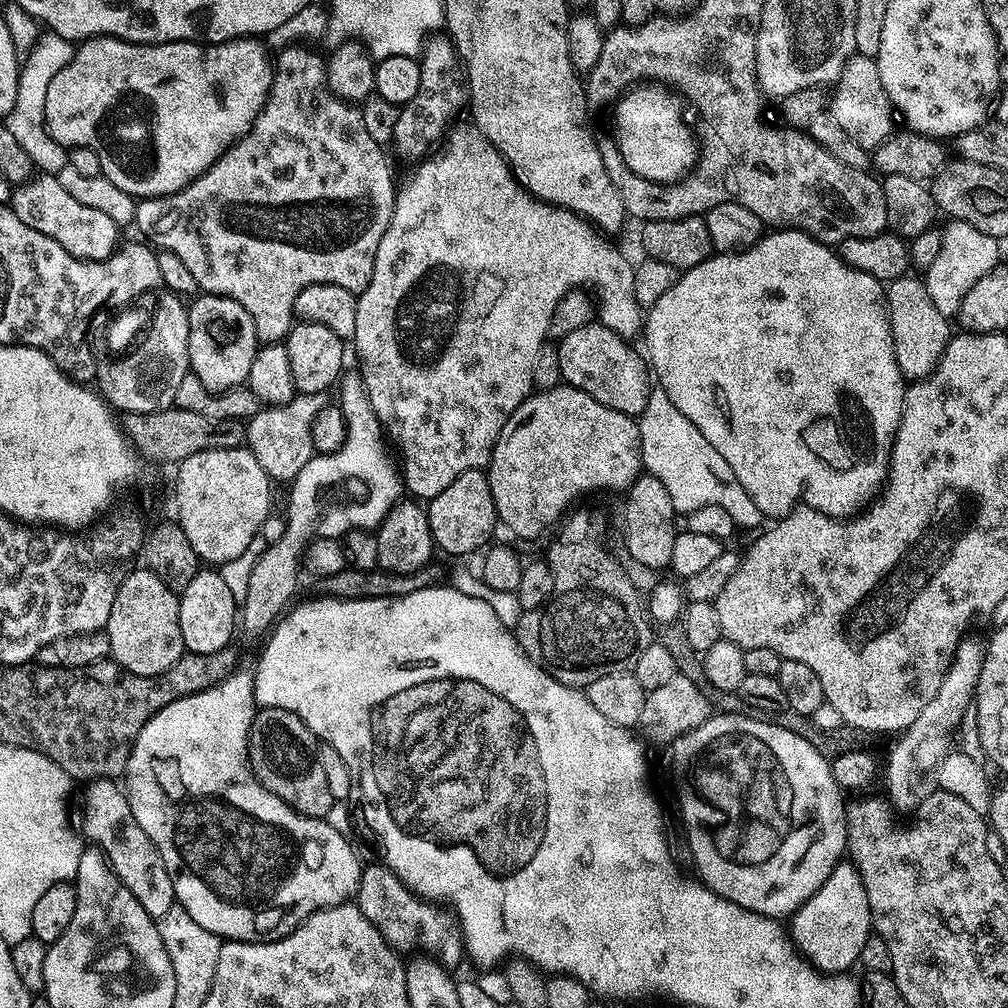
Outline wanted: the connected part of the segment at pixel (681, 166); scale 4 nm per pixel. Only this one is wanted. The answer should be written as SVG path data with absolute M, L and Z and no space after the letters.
M636 86L615 101L614 132L618 137L622 158L634 174L659 184L671 183L680 179L692 166L698 155L698 140L680 113L679 102L664 86Z

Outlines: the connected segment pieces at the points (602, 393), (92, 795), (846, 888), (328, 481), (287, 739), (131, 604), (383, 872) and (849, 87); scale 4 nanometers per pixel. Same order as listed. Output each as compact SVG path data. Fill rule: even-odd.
M593 322L582 326L582 330L566 334L558 344L560 378L571 388L590 394L590 398L602 402L602 406L638 418L646 410L650 372L641 353L639 356L612 328L615 327L604 322Z
M94 780L87 785L84 792L84 828L82 832L88 836L108 859L108 865L116 873L121 884L142 902L142 910L154 918L159 918L176 903L174 886L170 874L166 870L166 862L162 862L162 854L150 842L150 834L138 826L134 818L134 810L130 810L128 793L116 780Z
M841 862L822 886L798 909L790 920L790 935L799 951L825 974L842 974L859 961L866 938L873 931L866 892L856 867Z
M345 371L339 381L339 388L338 403L346 418L346 440L336 452L313 455L312 460L306 462L306 466L302 466L295 480L291 481L292 493L288 496L288 525L285 526L284 533L276 541L272 540L265 552L258 557L250 573L250 583L247 585L246 598L242 603L242 628L252 636L258 636L264 631L267 633L285 615L289 607L288 599L296 592L296 571L298 573L301 571L301 556L311 541L317 537L336 538L355 528L375 530L380 527L389 510L401 499L402 472L386 443L386 433L374 414L374 406L370 406L368 391L359 371Z
M260 708L248 731L248 764L256 781L270 794L278 794L304 816L327 817L334 803L330 786L326 786L326 773L320 761L321 741L306 726L298 714L285 708Z
M146 566L133 567L125 576L123 582L118 586L118 594L114 598L114 606L110 606L110 618L106 625L106 631L110 638L110 656L116 663L121 664L126 670L130 670L134 674L142 674L143 676L157 676L166 670L170 670L174 666L174 662L178 662L178 658L185 655L186 649L182 642L182 626L180 625L180 598L177 593L170 590L170 586L166 586L166 582L162 582L162 578L158 578L158 574L154 574Z
M377 862L369 868L367 865L361 871L358 903L362 914L382 934L388 947L397 953L416 954L419 953L416 951L421 948L424 951L421 953L435 958L449 970L456 970L460 959L465 959L466 949L457 921L435 903L411 892L383 863Z
M859 54L849 56L843 70L840 71L840 77L834 81L832 90L830 114L834 122L838 122L838 126L842 126L846 134L850 134L850 138L854 138L854 142L858 142L863 148L874 150L883 140L893 135L894 109L882 86L882 77L878 75L878 66L873 57Z

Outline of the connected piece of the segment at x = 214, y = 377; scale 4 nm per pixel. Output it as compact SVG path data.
M200 294L188 304L188 321L188 366L198 382L202 382L206 390L221 394L241 387L250 374L250 362L254 362L258 347L254 318L230 298Z

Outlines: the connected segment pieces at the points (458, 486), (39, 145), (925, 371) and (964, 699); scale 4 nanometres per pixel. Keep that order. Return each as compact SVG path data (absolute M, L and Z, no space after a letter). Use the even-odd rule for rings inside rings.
M479 468L466 470L466 474L458 474L458 478L454 478L454 482L446 486L446 490L442 490L442 494L427 501L426 511L433 545L450 556L464 556L467 552L476 551L479 553L493 539L492 531L498 528L488 473Z
M44 30L44 33L37 38L36 45L29 50L28 57L23 57L16 101L6 117L10 134L18 138L22 150L30 154L33 165L44 174L59 174L68 162L68 152L64 145L50 138L48 127L44 124L44 107L46 106L46 86L50 86L50 78L54 78L54 74L58 74L58 70L62 70L62 66L70 62L73 51L73 41L62 38L62 34L57 32Z
M905 274L891 281L886 288L888 324L892 327L892 345L898 370L905 381L915 382L925 378L936 369L950 339L949 317L938 314L938 306L928 293L923 279L915 280L912 274Z
M971 634L965 635L957 643L951 665L944 673L937 694L926 702L924 709L914 718L914 722L897 737L898 742L893 746L886 764L886 794L893 805L917 805L924 794L923 790L917 788L922 778L927 773L929 775L935 771L938 762L951 751L952 736L973 703L984 653L982 640L980 642L978 637Z

